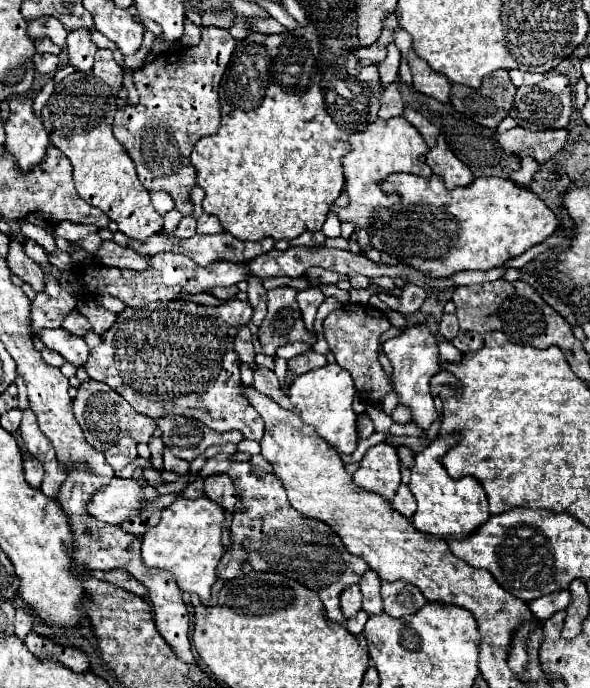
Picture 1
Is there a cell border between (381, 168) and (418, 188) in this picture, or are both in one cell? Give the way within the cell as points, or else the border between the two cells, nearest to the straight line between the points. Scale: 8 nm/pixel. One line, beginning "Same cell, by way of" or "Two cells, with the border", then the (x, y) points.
Two cells, with the border (393, 206), (401, 203), (401, 197), (398, 193), (384, 193), (382, 185), (389, 176), (392, 176), (394, 173), (409, 173), (430, 180), (433, 174)

